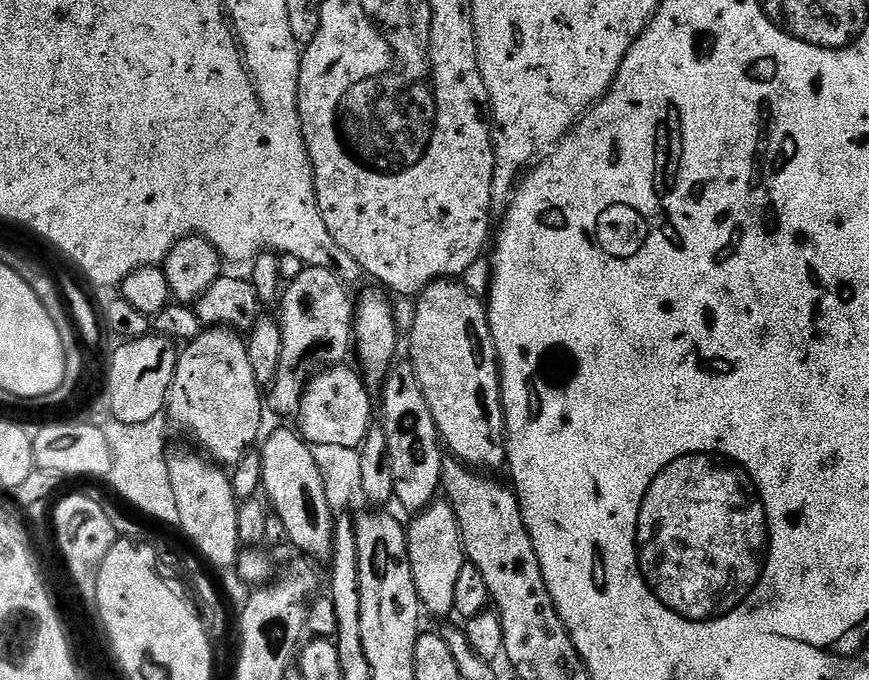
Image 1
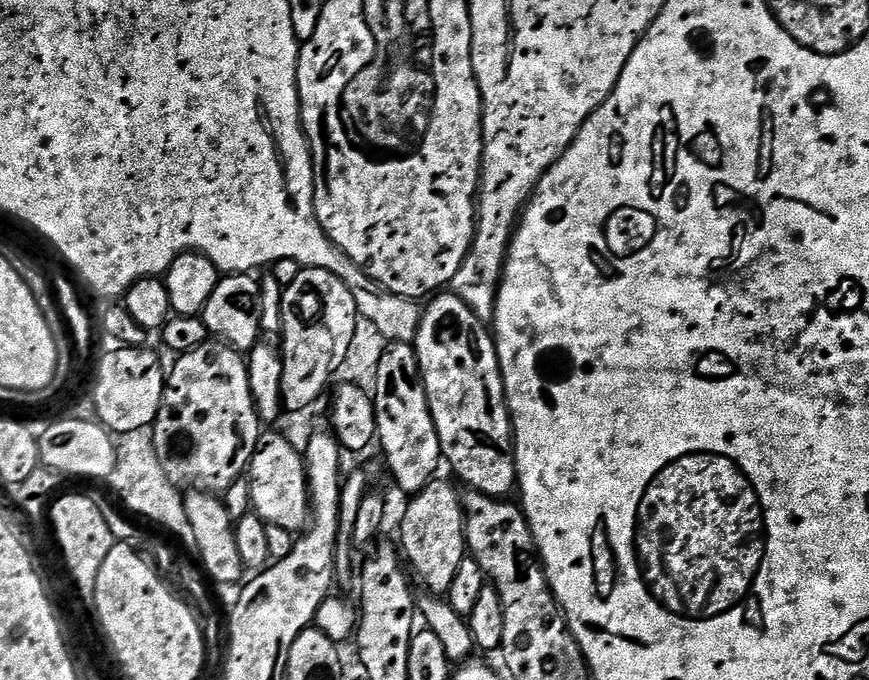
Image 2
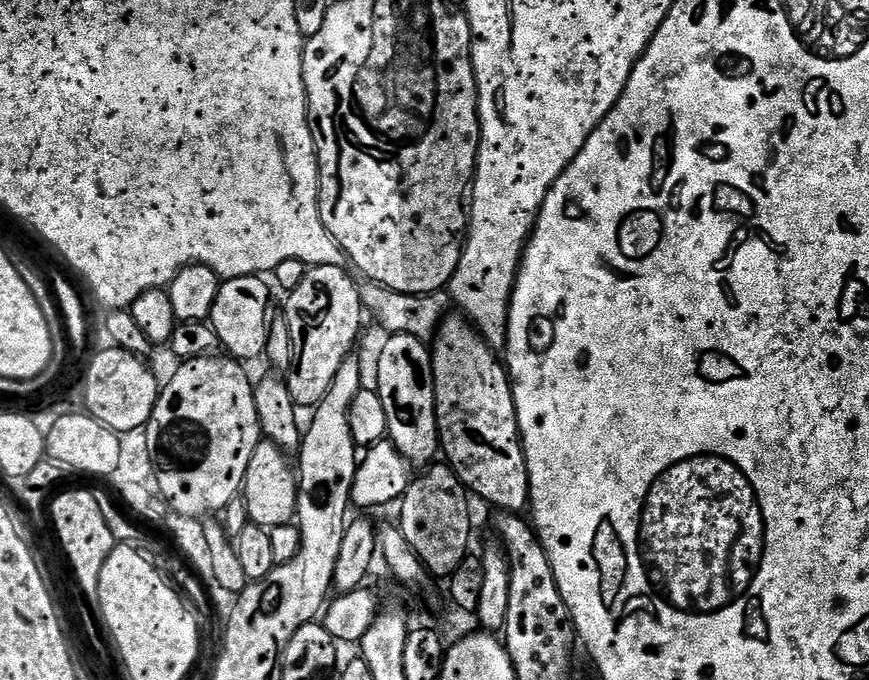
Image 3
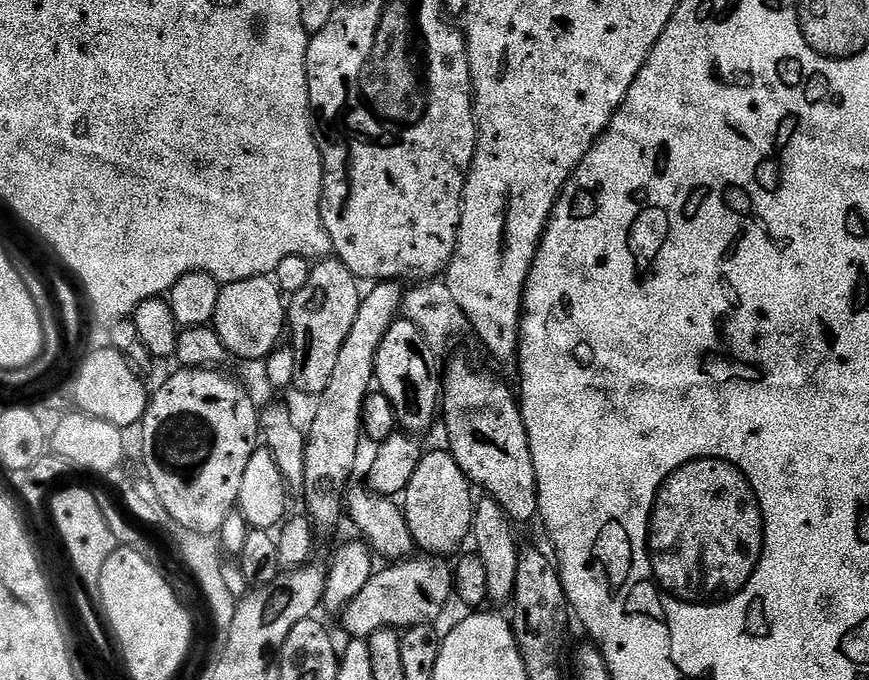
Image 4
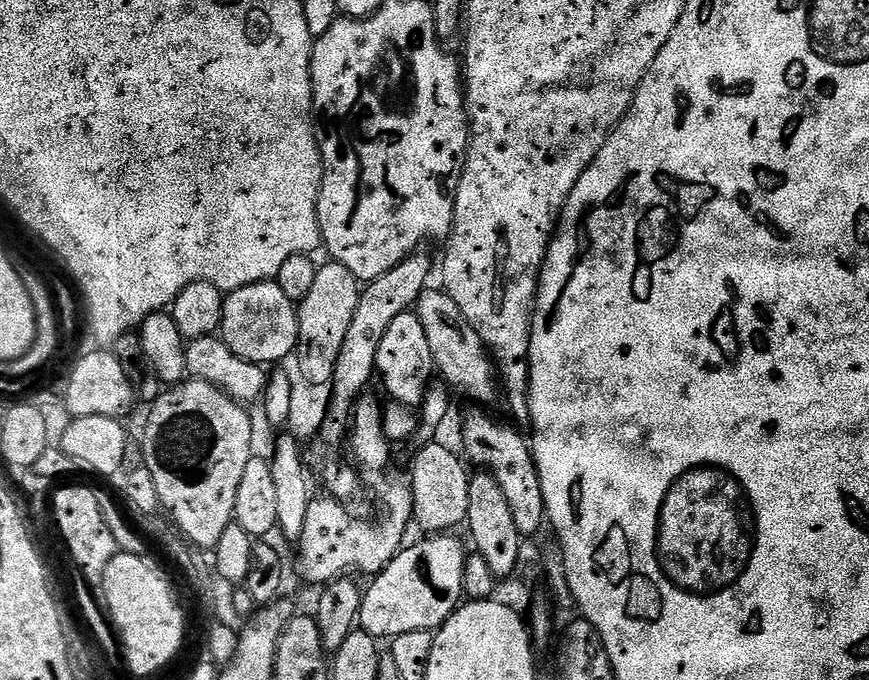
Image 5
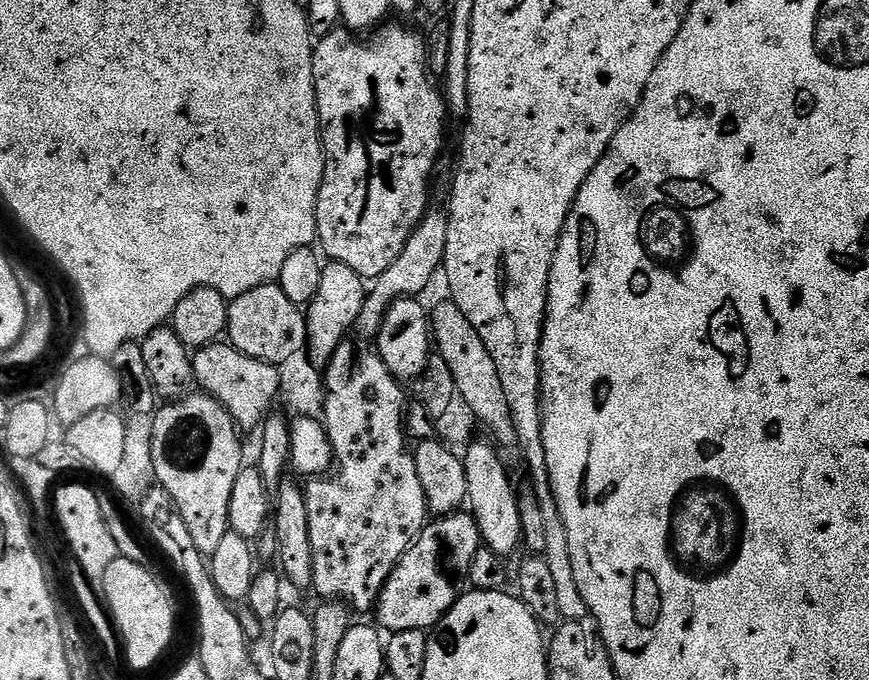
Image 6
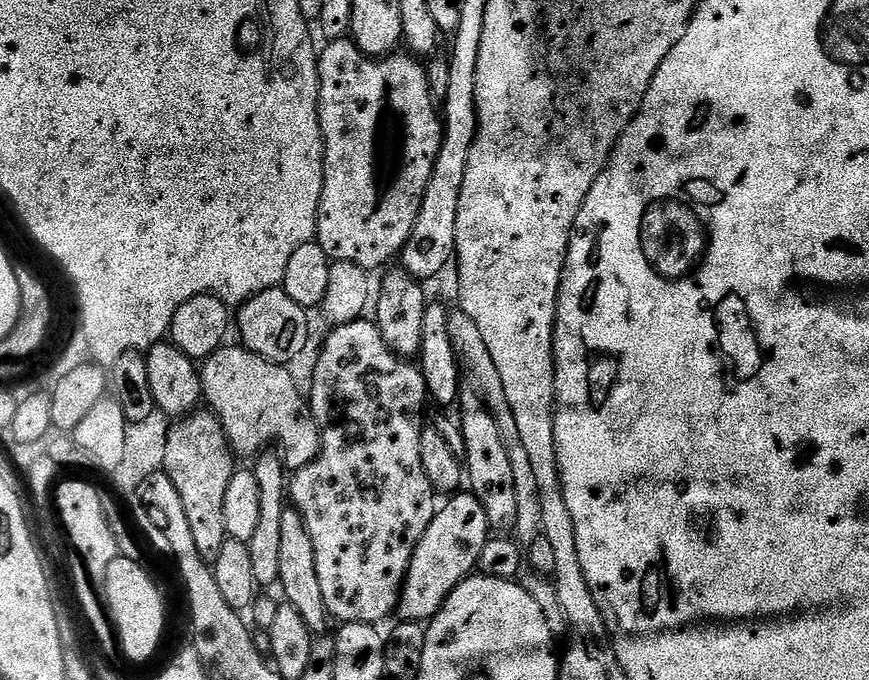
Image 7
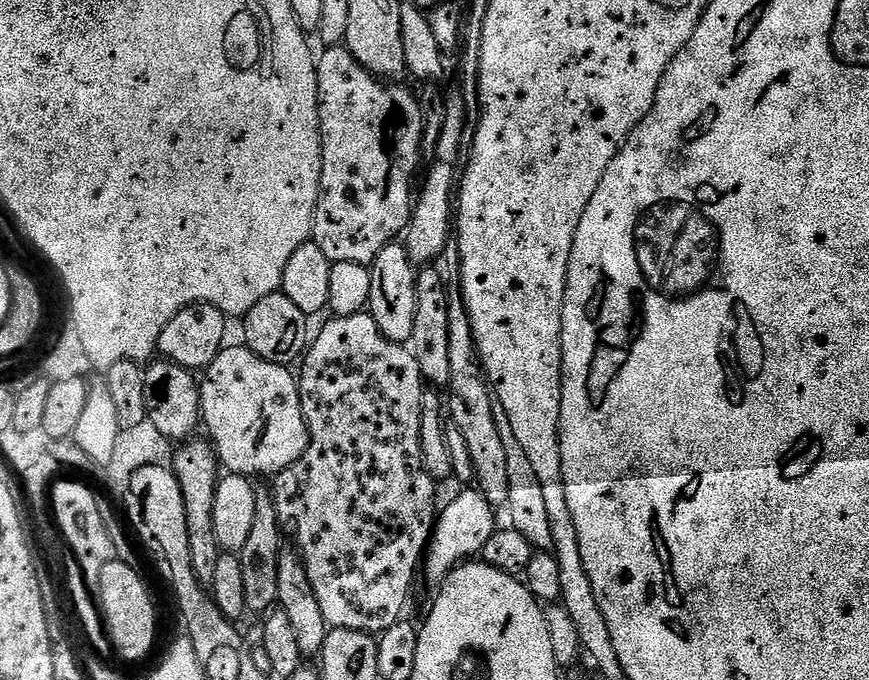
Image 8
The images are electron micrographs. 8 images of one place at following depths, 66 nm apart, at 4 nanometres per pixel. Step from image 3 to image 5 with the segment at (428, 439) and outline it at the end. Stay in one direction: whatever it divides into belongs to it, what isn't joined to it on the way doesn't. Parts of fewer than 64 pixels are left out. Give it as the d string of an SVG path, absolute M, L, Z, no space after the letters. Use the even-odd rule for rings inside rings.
M409 310L398 314L386 334L382 338L382 346L378 346L376 359L376 376L384 383L391 399L398 404L416 410L424 403L424 391L434 380L434 365L430 354L430 342L426 338L426 330L416 317L415 311Z

